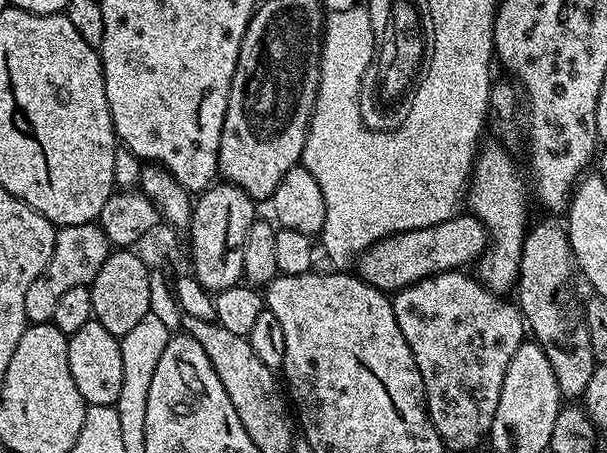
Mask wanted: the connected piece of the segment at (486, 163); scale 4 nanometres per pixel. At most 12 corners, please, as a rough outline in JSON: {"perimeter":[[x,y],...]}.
{"perimeter":[[484,146],[465,192],[487,227],[478,278],[519,281],[527,187],[503,147]]}

